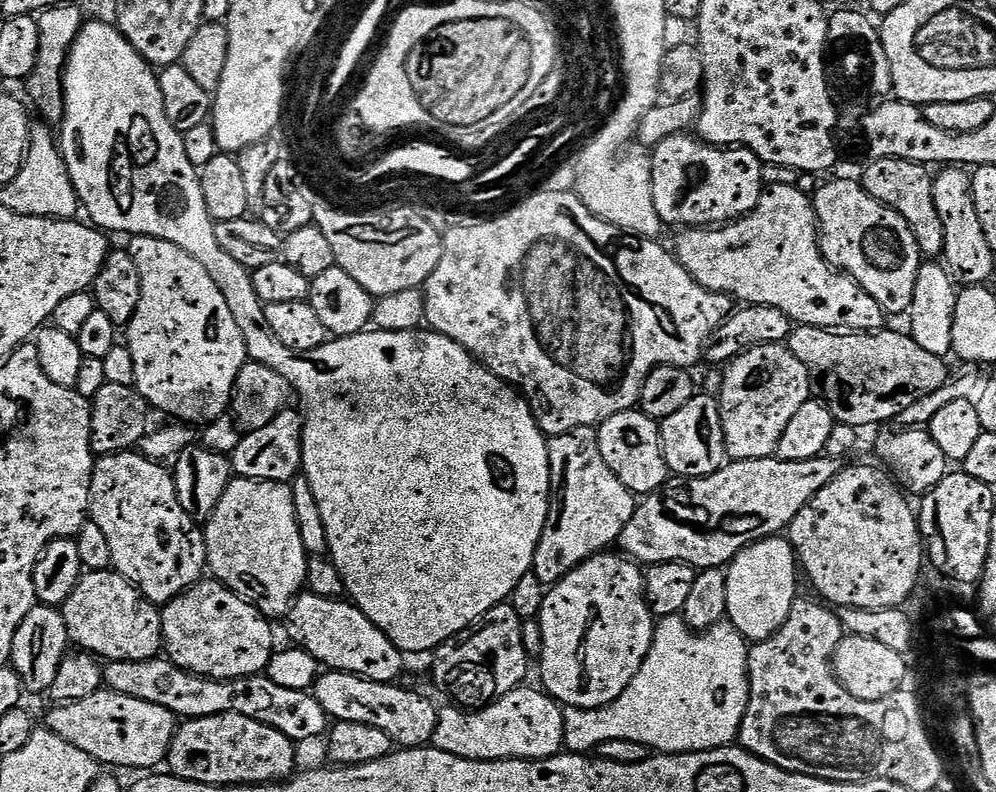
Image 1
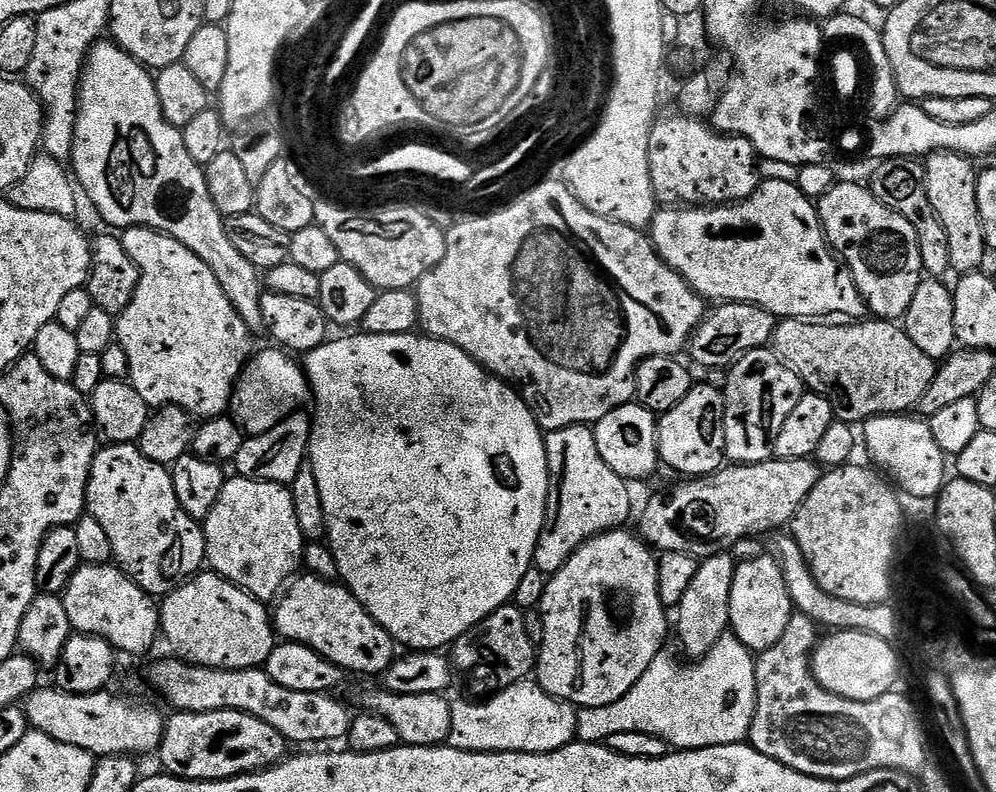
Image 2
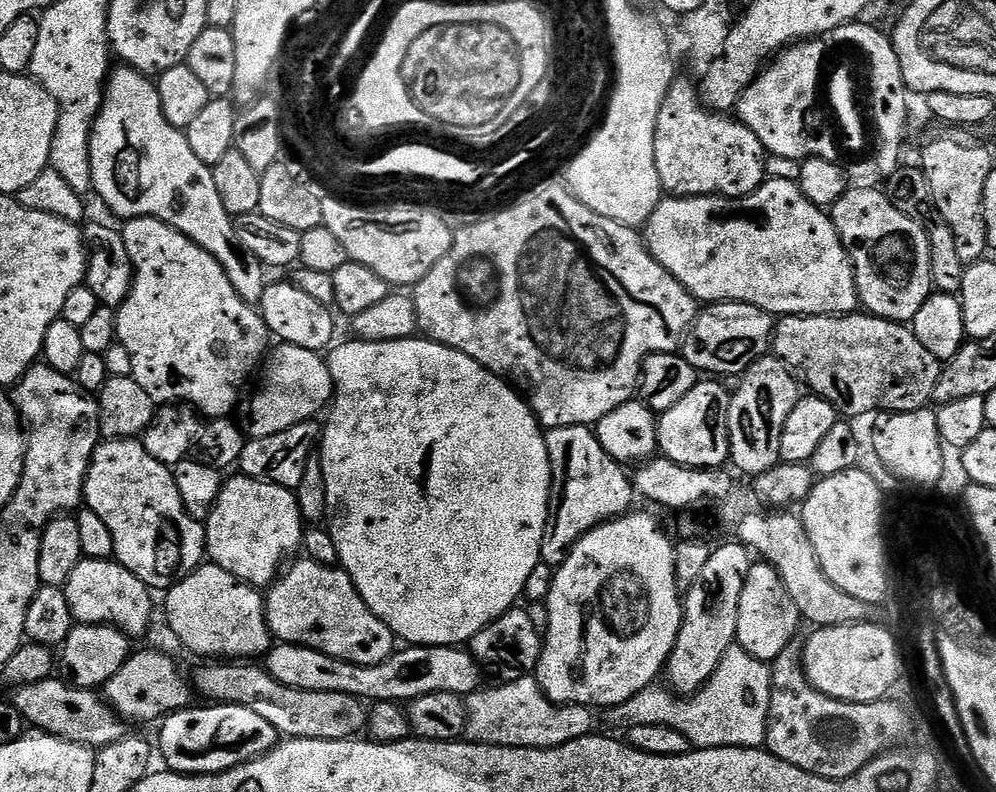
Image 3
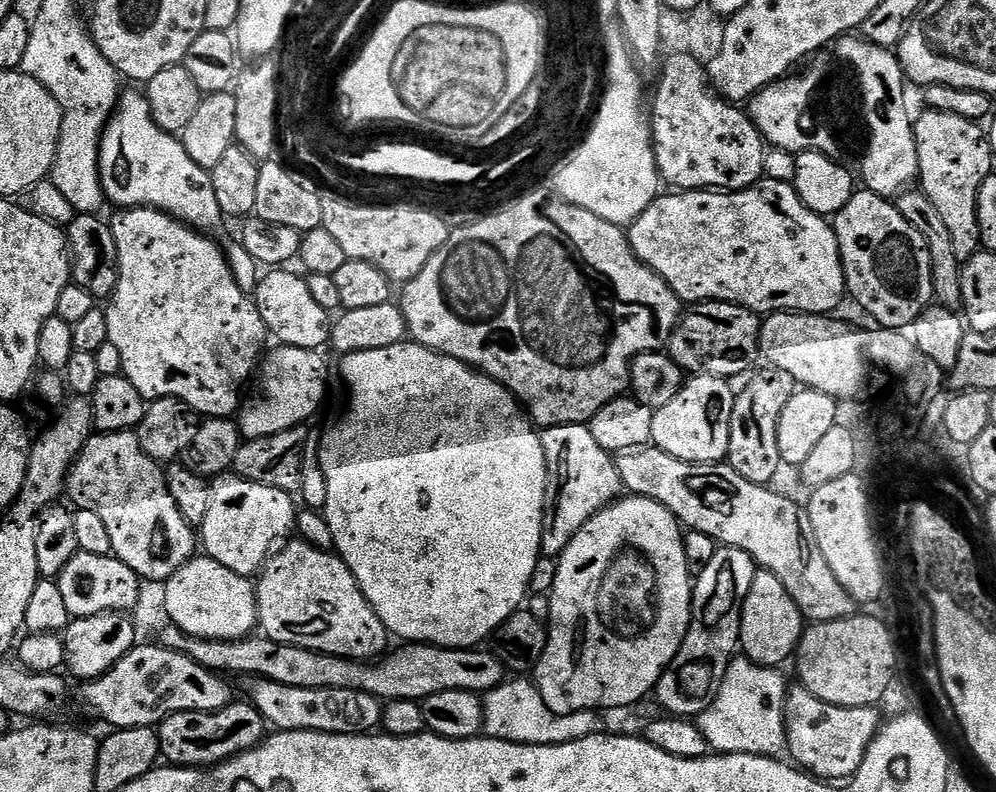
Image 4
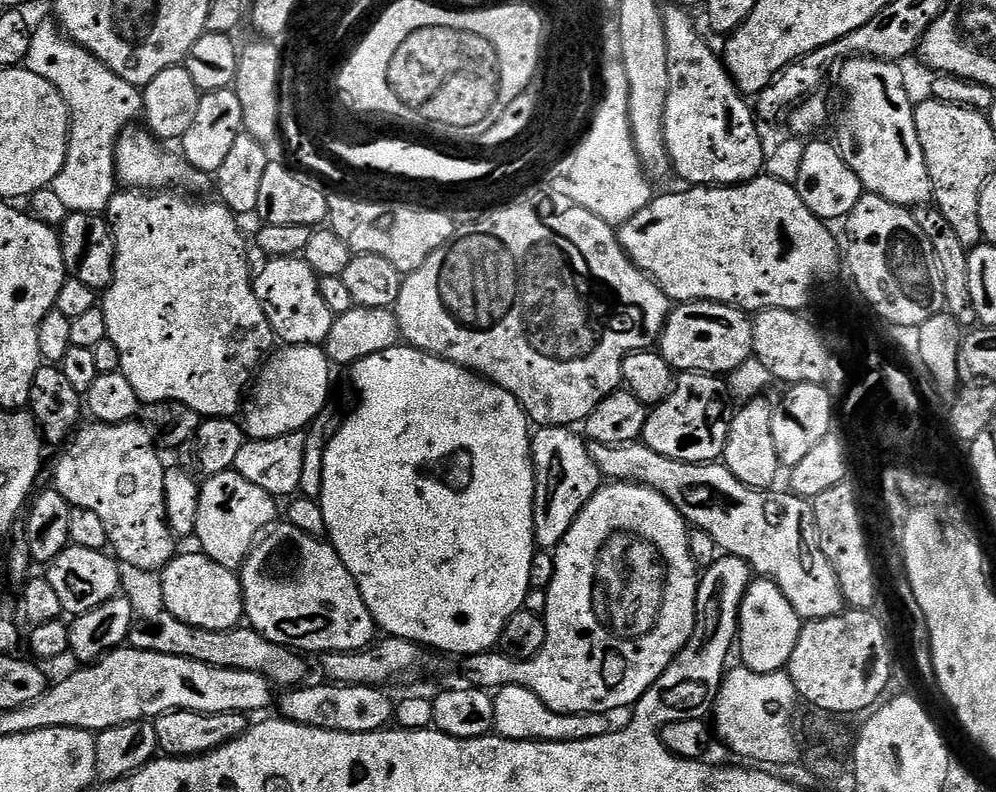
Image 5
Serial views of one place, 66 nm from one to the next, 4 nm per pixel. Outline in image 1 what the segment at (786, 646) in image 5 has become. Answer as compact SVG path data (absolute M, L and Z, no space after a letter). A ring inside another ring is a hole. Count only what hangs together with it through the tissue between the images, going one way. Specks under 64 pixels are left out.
M783 535L765 536L762 540L753 540L751 544L747 544L726 568L727 623L735 626L744 635L744 639L749 642L770 638L770 634L774 634L778 630L778 626L782 626L782 622L786 622L794 602L798 599L796 572L798 576L796 549L793 548L791 540Z

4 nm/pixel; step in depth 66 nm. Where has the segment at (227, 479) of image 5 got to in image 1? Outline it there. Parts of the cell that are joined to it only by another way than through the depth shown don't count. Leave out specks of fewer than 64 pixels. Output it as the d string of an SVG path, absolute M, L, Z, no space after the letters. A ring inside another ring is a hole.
M233 479L222 494L218 506L203 525L204 545L208 555L207 567L211 575L230 591L244 597L263 616L287 617L296 597L305 591L308 582L310 554L298 532L298 514L294 510L294 494L288 484L265 480Z

